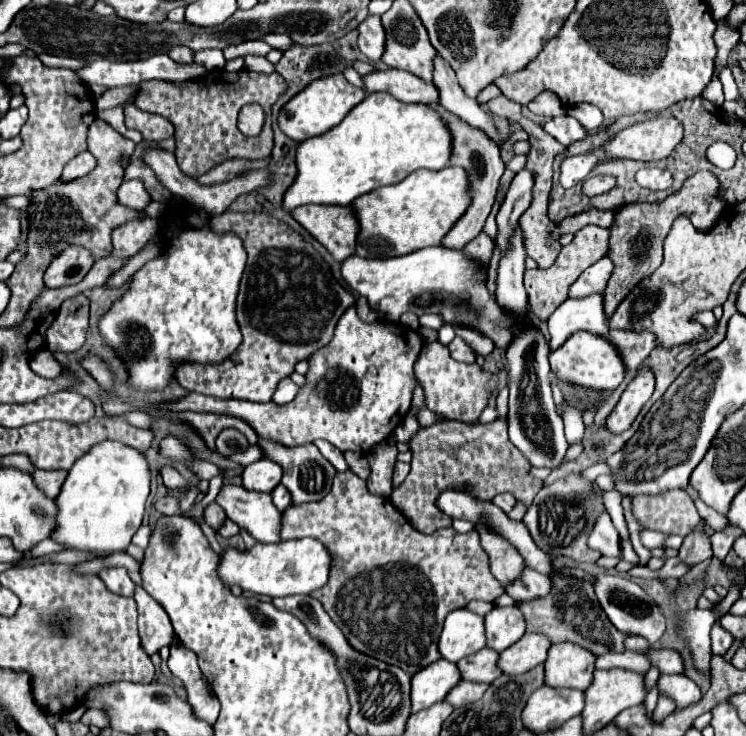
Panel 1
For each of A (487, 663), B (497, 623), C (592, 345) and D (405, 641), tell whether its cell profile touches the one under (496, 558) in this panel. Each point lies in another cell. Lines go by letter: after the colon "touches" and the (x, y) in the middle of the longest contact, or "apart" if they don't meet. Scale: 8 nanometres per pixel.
A: apart
B: apart
C: apart
D: touches (489, 560)

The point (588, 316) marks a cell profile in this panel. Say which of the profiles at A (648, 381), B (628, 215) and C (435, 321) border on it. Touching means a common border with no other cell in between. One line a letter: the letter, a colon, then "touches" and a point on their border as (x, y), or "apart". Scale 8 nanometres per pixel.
A: apart
B: touches (603, 306)
C: apart

